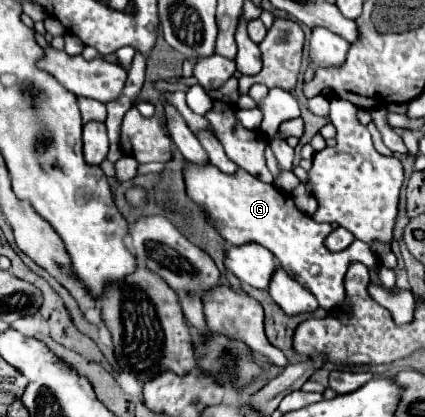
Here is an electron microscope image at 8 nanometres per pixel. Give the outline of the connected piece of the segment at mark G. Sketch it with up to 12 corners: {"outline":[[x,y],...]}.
{"outline":[[186,164],[188,196],[230,244],[256,242],[334,312],[352,262],[380,258],[244,170]]}

